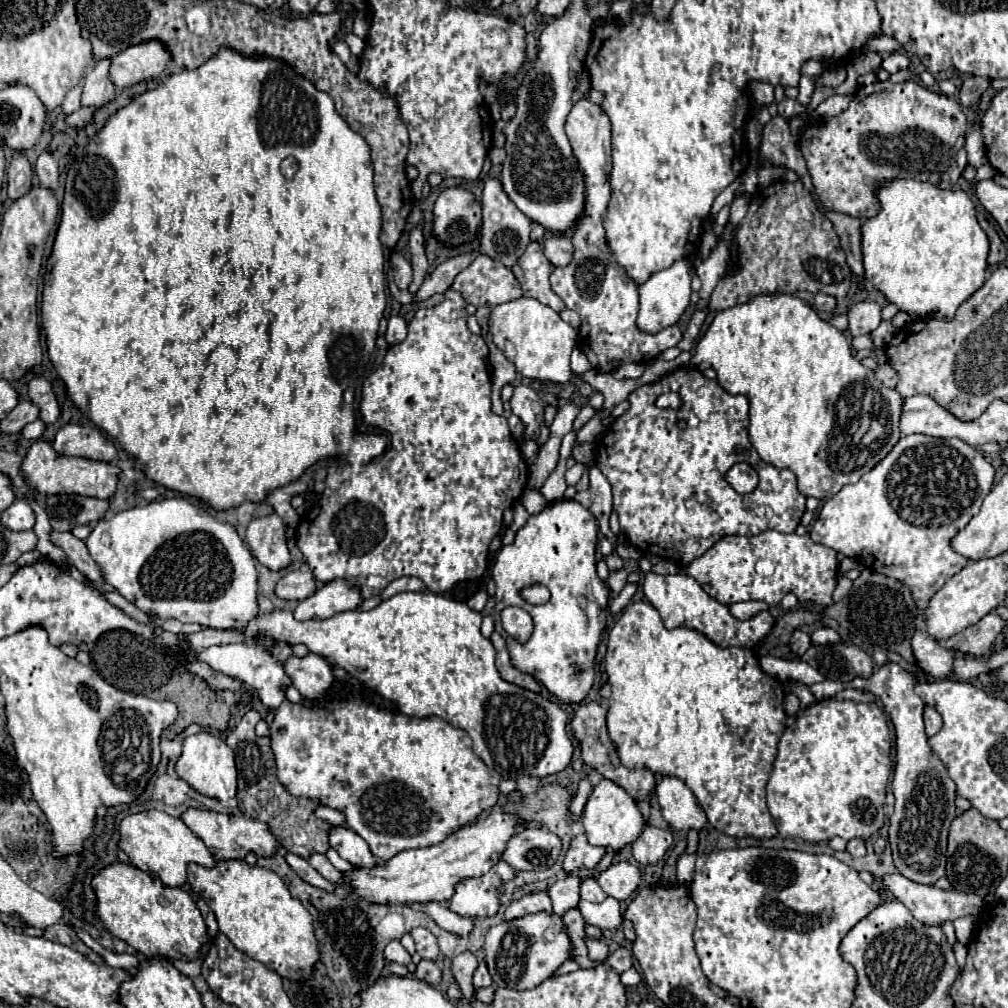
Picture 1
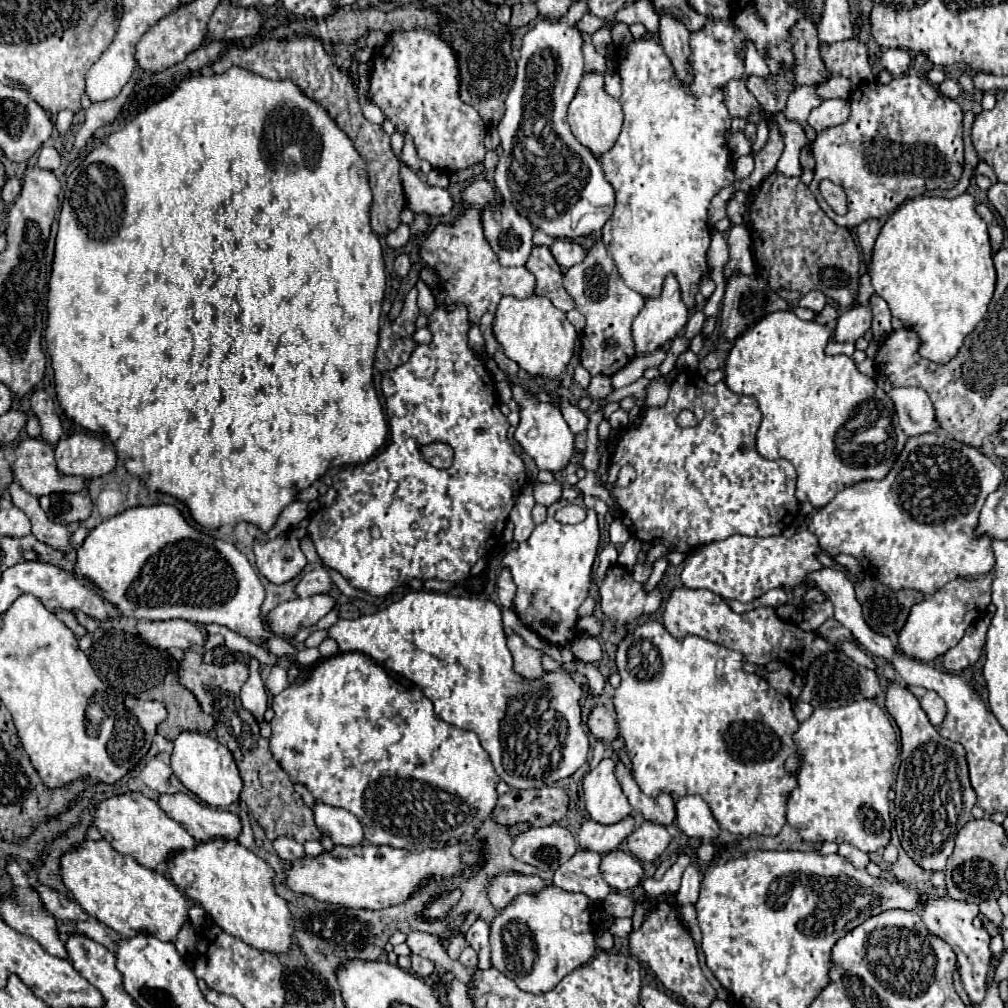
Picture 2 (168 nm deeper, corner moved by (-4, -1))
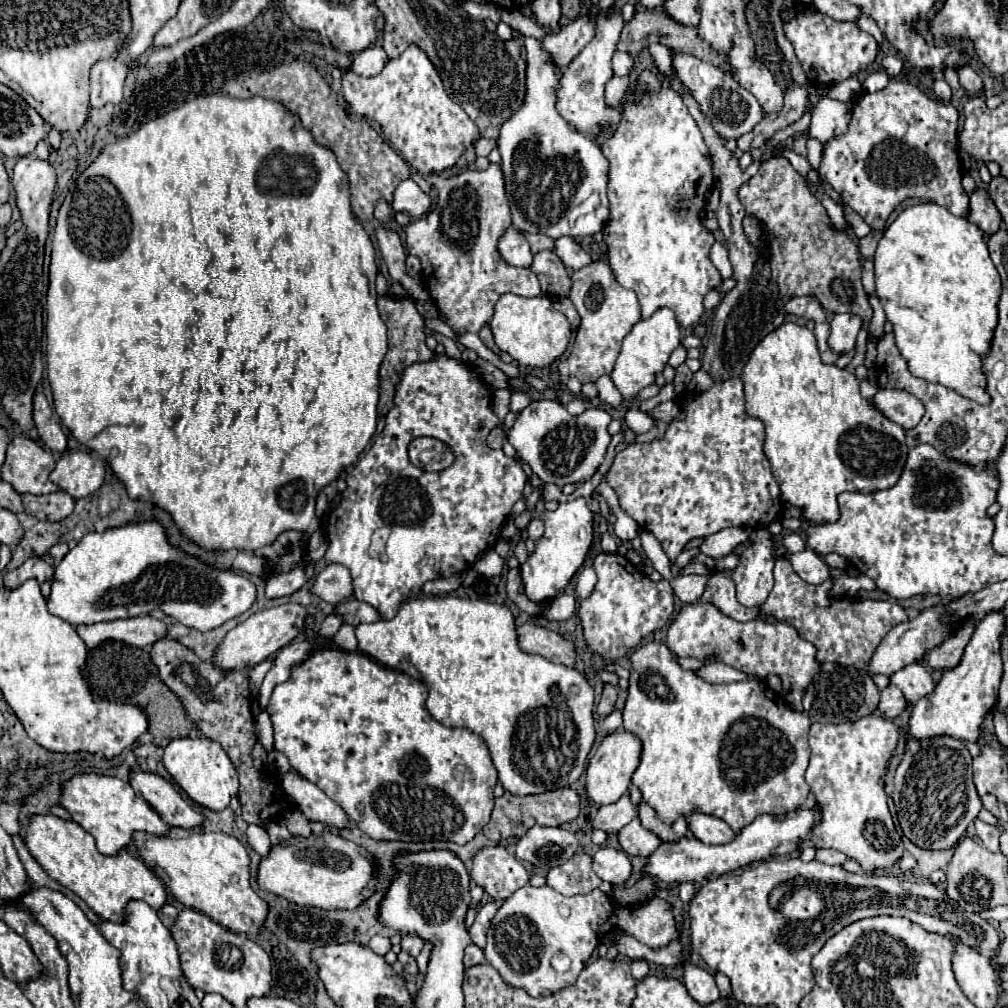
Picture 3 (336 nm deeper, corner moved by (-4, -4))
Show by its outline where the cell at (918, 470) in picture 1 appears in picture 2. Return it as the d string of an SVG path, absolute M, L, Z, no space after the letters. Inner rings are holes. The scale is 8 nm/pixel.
M923 433L923 435L917 435L917 437L911 437L899 459L893 463L891 471L879 479L879 481L859 481L843 491L839 491L835 495L835 499L831 503L827 503L825 507L817 509L809 521L809 531L817 535L819 539L819 547L823 553L831 555L831 557L837 557L841 553L847 553L847 555L853 555L861 565L863 565L863 571L881 579L881 583L885 583L887 587L893 587L893 589L915 589L915 591L921 591L925 597L931 597L939 587L943 587L945 583L949 583L951 579L957 579L957 577L973 577L973 575L983 575L983 573L989 573L993 569L993 563L995 563L995 557L993 557L993 549L991 549L991 541L987 537L979 537L979 539L973 539L973 529L977 527L977 519L979 519L979 511L987 499L989 493L993 493L1003 481L1003 473L1001 469L987 457L983 455L977 447L973 445L967 445L967 443L961 443L949 435L943 435L943 433Z

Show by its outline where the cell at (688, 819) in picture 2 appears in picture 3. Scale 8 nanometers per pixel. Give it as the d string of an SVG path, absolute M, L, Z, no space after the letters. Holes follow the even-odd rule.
M693 812L689 816L689 830L705 844L725 844L735 838L735 832L727 822L701 812Z

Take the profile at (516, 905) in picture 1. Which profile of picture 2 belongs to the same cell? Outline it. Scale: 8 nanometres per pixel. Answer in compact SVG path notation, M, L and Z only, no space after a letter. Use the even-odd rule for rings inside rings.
M503 873L491 879L487 895L493 907L501 913L517 895L523 895L523 893L537 895L537 891L543 891L543 889L545 889L545 881L541 877Z

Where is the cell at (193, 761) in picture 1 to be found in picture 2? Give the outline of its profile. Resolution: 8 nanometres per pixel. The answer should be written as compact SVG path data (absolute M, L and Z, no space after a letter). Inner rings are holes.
M181 733L175 741L175 749L171 755L171 767L177 779L195 793L203 803L211 807L229 807L239 799L241 793L241 777L237 763L231 755L231 751L221 745L215 737L207 733Z

